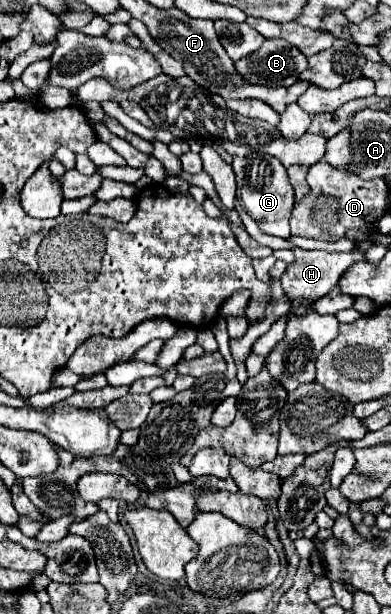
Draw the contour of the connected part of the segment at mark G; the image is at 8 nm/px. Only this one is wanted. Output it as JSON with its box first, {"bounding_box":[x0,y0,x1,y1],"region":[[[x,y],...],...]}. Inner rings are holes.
{"bounding_box":[233,153,295,239],"region":[[[253,153],[247,157],[233,157],[233,171],[237,175],[237,199],[241,207],[257,221],[260,229],[269,235],[288,239],[291,235],[289,221],[291,209],[295,205],[293,187],[289,183],[287,169],[277,157],[267,153]]]}

